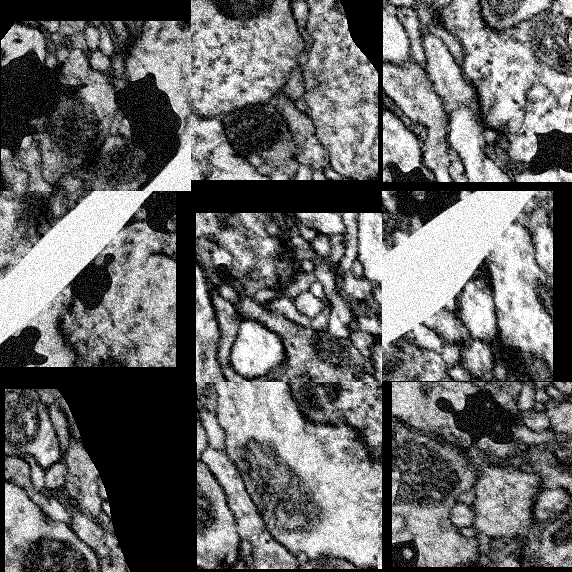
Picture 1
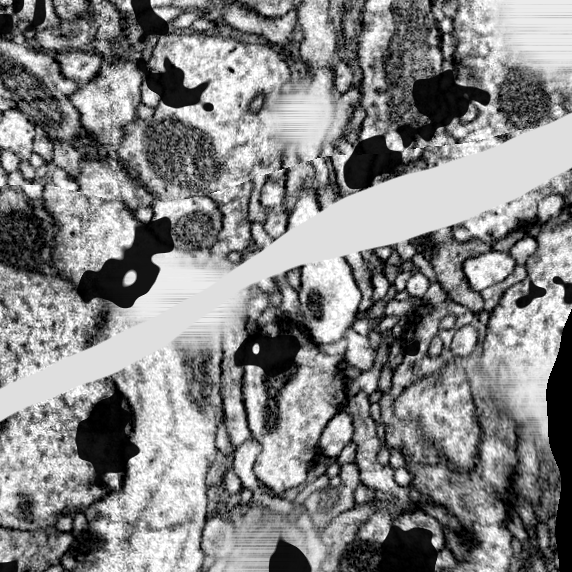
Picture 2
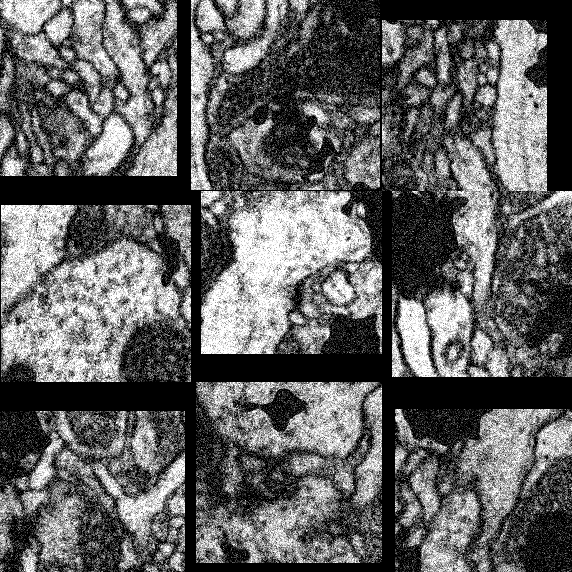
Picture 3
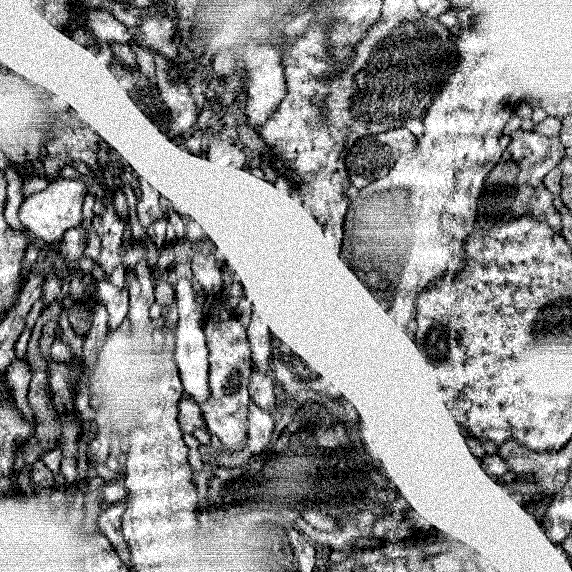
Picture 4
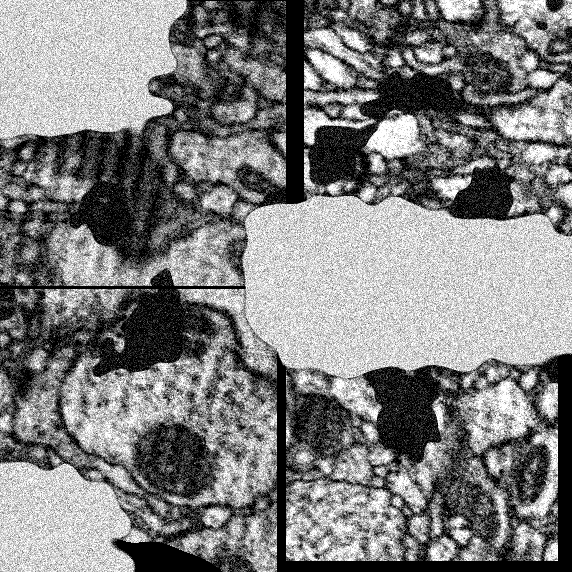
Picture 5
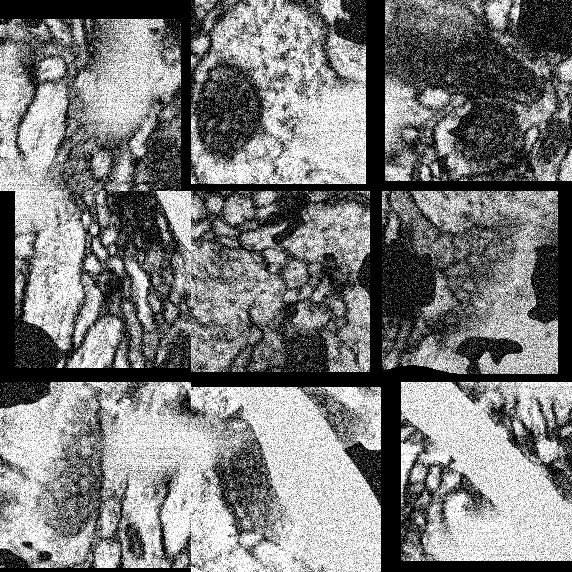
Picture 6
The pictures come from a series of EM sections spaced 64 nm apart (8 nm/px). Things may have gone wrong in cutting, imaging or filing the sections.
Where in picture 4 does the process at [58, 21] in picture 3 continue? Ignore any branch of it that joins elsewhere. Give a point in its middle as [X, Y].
[74, 243]

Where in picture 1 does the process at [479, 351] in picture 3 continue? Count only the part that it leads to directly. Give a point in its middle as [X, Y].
[548, 251]

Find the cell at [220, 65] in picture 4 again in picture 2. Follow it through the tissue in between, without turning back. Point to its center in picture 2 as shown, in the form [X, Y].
[342, 78]

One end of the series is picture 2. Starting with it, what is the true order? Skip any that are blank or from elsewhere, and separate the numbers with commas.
2, 1, 5, 6, 4, 3

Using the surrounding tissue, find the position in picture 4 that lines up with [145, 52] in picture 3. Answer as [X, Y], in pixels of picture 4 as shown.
[152, 273]

